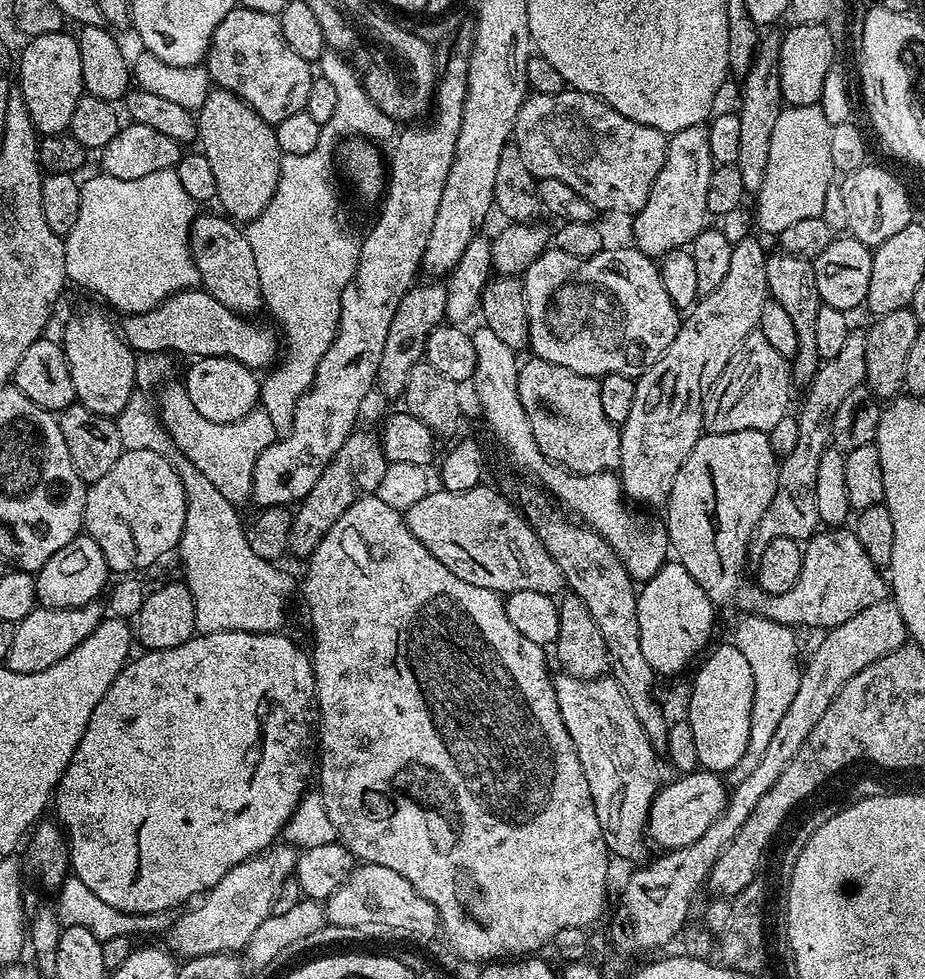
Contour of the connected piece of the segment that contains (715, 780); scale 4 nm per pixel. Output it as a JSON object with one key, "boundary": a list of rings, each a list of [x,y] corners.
{"boundary":[[[699,769],[681,775],[680,780],[657,791],[648,812],[647,837],[662,850],[672,851],[696,842],[721,816],[728,804],[727,783],[719,773]]]}

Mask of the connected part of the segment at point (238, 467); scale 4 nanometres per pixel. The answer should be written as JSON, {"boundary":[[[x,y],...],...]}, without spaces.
{"boundary":[[[178,378],[161,388],[156,404],[161,424],[168,432],[173,447],[194,463],[227,501],[241,505],[253,491],[258,455],[278,436],[269,412],[257,406],[238,422],[211,422],[195,409],[183,381]]]}

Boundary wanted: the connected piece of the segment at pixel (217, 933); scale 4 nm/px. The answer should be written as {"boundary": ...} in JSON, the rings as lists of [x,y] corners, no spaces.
{"boundary":[[[280,842],[228,871],[205,893],[200,906],[177,917],[168,931],[169,949],[183,959],[243,951],[258,926],[271,915],[273,898],[282,882],[295,873],[298,856],[293,845]]]}

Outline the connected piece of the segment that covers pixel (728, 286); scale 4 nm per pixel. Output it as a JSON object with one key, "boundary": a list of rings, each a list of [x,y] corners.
{"boundary":[[[755,235],[747,236],[742,242],[733,244],[730,254],[730,266],[726,270],[726,278],[708,296],[701,296],[686,315],[681,319],[680,329],[670,342],[670,346],[647,368],[636,380],[634,390],[634,407],[630,409],[630,418],[620,428],[620,466],[618,475],[620,486],[629,501],[637,500],[640,504],[649,504],[656,508],[667,505],[668,491],[674,486],[674,478],[678,478],[678,470],[682,470],[682,462],[690,458],[690,450],[700,441],[705,431],[704,399],[708,391],[717,387],[721,374],[726,370],[730,358],[742,346],[742,342],[752,332],[757,331],[762,314],[762,306],[770,298],[768,295],[768,279],[766,278],[766,262],[769,253],[764,252],[762,245],[756,241]]]}

